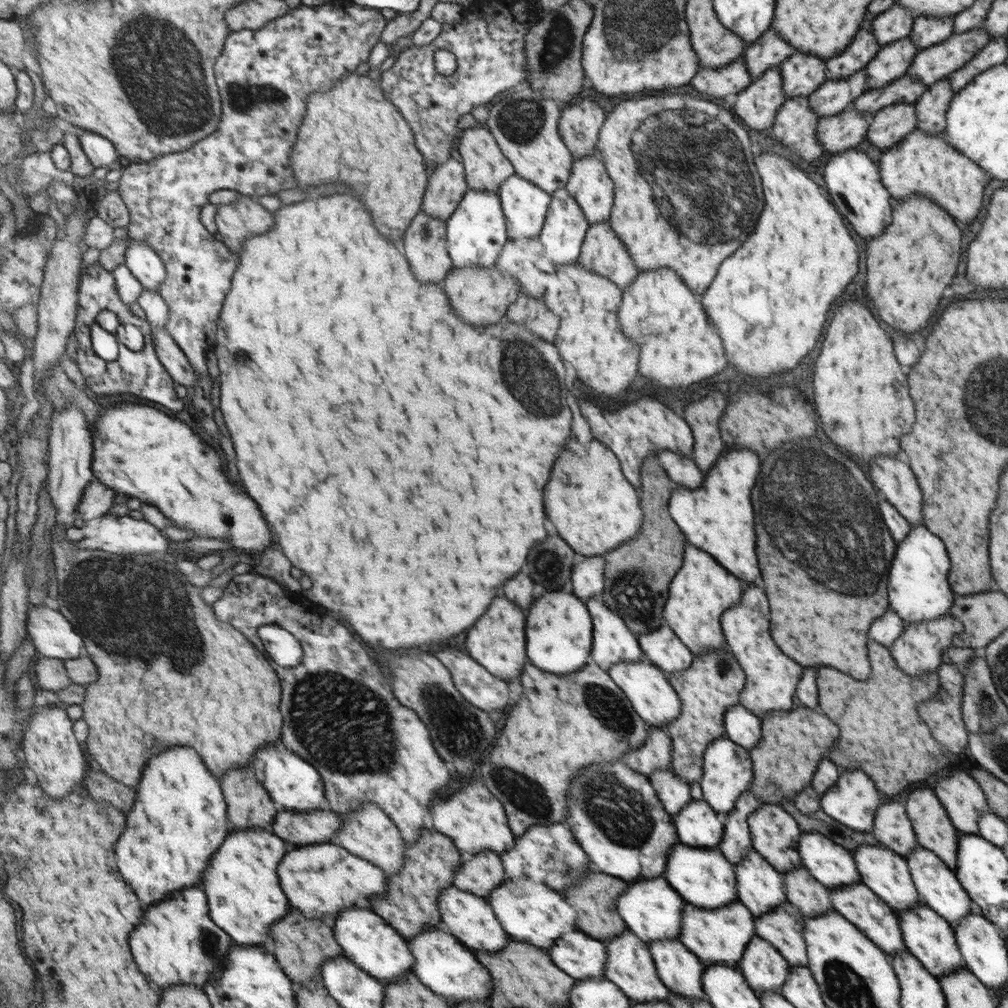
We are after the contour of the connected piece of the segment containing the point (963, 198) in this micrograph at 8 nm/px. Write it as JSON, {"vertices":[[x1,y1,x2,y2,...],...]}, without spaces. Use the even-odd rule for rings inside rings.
{"vertices":[[915,128,904,140,879,153,877,159,881,164,880,180,885,180,884,187,889,188,888,193,895,200,903,200,911,194,925,196,939,202,941,208,949,210,949,216,963,224,973,220,981,208,981,194,987,184,984,170,953,148,943,133,930,135]]}

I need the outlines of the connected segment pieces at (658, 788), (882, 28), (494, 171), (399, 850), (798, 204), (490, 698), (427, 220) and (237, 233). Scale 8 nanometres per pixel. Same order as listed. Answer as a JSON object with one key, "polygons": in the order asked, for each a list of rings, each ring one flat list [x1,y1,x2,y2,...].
{"polygons":[[[661,769,649,775,647,779,651,782,661,804,664,805,665,812,670,816,678,813,691,800,690,786,685,784,685,781,680,779,672,769]],[[893,2,887,10,873,16,868,23,868,29,871,31,873,40,881,48,889,42,907,38,913,21,914,18,909,9]],[[487,126,466,129,459,143,471,189,497,192,500,184,514,173,511,162,501,152]],[[371,803,361,806,356,811,339,814,344,820,344,827,340,828,333,842,349,849,355,856,364,857,372,861,390,876,403,871,407,860,407,843,395,821,378,804]],[[773,150,760,151,754,157,754,165,765,194,763,212,759,214,753,232,743,239,737,252,719,264,715,276,704,290,703,300,705,312,713,316,712,325,721,332,721,340,725,340,725,356,729,356,729,364,737,366,739,372,756,381,791,370,799,358,815,346,835,296,841,296,857,272,857,248,833,204,827,202,821,188,791,160,775,154]],[[445,648,435,654,452,672,456,687,461,694,481,710,499,710,507,704,507,683,490,673,469,653,463,654,457,648]],[[423,210,404,234,403,246,421,282,443,282,454,267,448,249,448,224]],[[242,194,235,202,220,205,216,214,218,236,239,256,247,240,271,231,275,222,274,213,251,195]]]}

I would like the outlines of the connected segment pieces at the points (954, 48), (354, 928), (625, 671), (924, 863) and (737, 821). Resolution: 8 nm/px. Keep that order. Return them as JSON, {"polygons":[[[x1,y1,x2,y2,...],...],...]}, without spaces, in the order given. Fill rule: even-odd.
{"polygons":[[[983,22,965,34,951,34,939,44,919,49,905,73,928,87,953,71,961,70,991,39,982,26]],[[371,907,350,908,332,925,336,939,344,948,345,956,371,976,376,976,381,982,391,983,392,980,401,979,414,972,416,957,413,956,409,940]],[[643,653,641,659,637,662,619,662,605,671,624,691,624,695,628,697,628,701,632,704,637,716,640,716,648,726,652,726,652,728,659,727,661,729,679,716,680,697,665,673,649,662]],[[918,844,913,847,913,850,910,850,910,853,904,859,908,860,908,868,921,900,929,908,932,908,933,912,944,917,951,926,963,922,973,910,974,904,965,894,964,887,957,879,956,873,936,853,920,847]],[[747,790,737,798,735,808,721,817,724,832,717,847,733,865,741,862,751,852,752,839,747,820,758,810,760,803]]]}

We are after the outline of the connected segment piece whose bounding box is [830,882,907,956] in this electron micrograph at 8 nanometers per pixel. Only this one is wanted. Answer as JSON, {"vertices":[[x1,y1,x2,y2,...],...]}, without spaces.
{"vertices":[[859,882,849,887,832,888,830,901,833,911,840,913,845,920,856,925,873,944,879,946,886,954,893,956,899,955,901,951,907,951,897,916,868,885]]}

